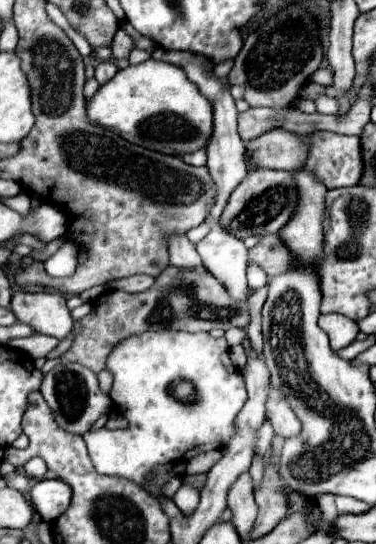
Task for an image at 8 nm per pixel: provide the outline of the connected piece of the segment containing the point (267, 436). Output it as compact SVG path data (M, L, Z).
M266 418L264 424L258 428L256 432L256 448L254 448L254 454L258 454L260 458L264 458L270 450L272 450L272 440L274 440L274 428L270 424L270 420Z

